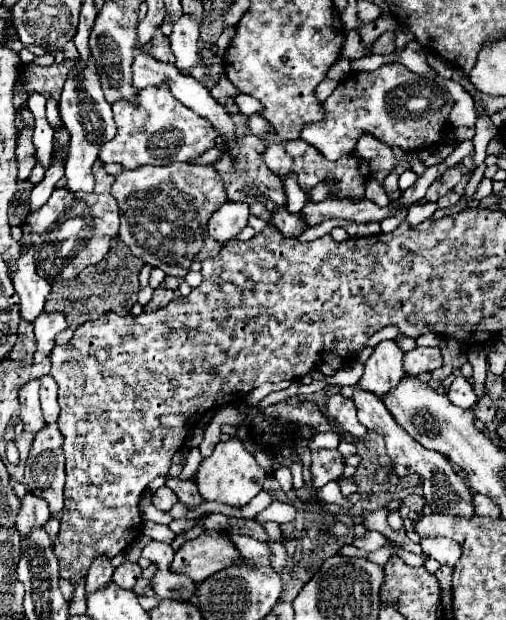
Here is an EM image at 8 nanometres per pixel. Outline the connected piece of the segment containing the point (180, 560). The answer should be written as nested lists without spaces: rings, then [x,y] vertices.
[[[205,530],[195,540],[187,540],[169,566],[173,574],[185,574],[195,582],[209,578],[217,570],[223,570],[239,560],[237,550],[227,540],[225,532]]]

